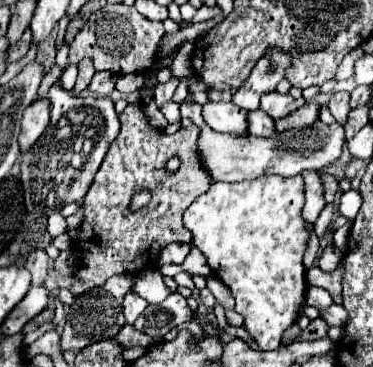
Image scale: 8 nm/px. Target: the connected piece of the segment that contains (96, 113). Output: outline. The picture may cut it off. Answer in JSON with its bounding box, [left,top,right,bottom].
[20,82,120,216]

